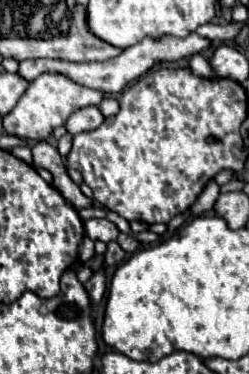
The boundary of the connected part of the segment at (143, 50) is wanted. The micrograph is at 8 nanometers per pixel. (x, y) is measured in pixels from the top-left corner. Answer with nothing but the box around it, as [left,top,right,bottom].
[17,33,211,95]

